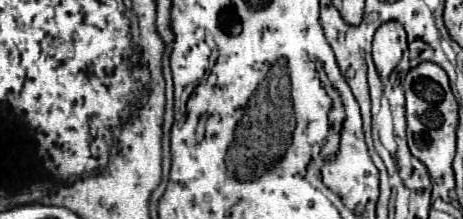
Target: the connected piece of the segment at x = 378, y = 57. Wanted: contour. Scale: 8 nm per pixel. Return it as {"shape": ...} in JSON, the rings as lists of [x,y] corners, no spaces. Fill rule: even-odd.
{"shape":[[[386,22],[376,30],[372,42],[372,58],[380,78],[388,78],[392,74],[406,48],[408,44],[406,44],[406,32],[402,24]]]}

